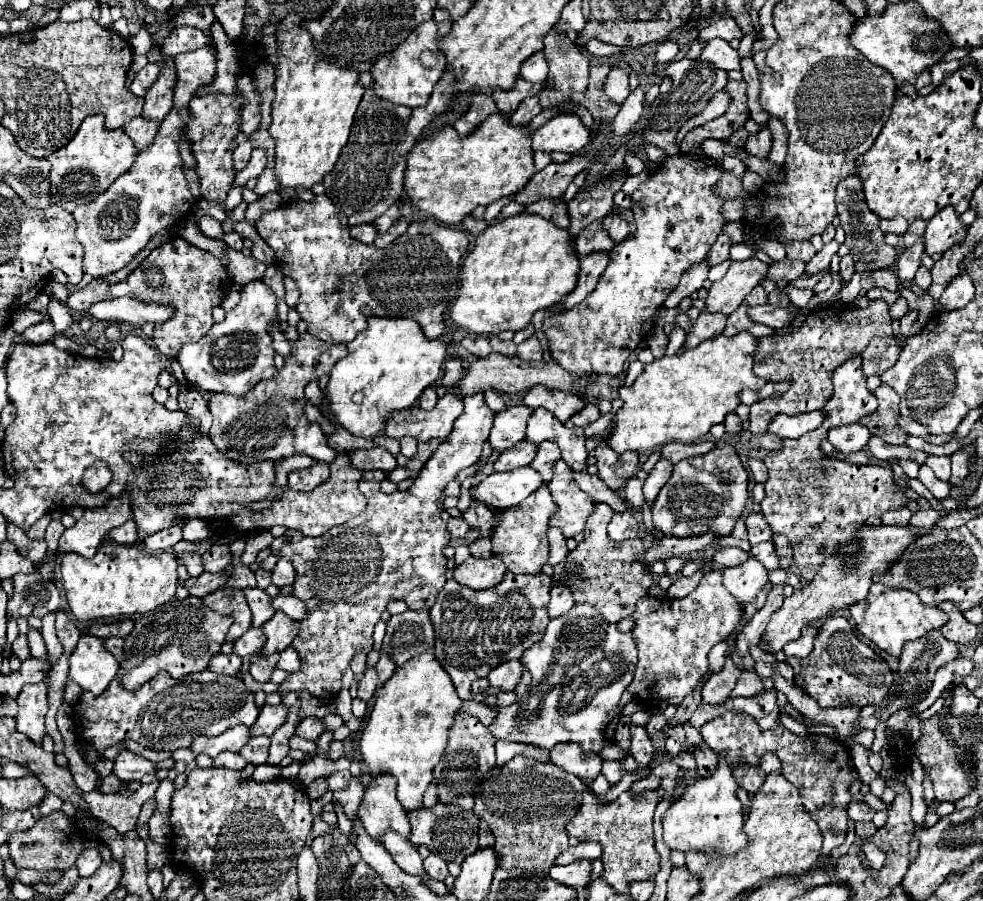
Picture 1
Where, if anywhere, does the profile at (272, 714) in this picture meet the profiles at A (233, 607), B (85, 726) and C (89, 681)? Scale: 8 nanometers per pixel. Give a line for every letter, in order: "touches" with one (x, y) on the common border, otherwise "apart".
A: apart
B: touches (256, 718)
C: apart

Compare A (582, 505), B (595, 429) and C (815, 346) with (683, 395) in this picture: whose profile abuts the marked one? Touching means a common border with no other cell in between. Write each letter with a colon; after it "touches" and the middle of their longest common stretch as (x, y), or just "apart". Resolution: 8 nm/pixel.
A: apart
B: touches (611, 426)
C: touches (756, 364)

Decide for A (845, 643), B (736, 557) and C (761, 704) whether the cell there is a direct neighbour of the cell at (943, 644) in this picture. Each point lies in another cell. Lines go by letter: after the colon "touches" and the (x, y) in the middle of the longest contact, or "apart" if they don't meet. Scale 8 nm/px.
A: touches (887, 692)
B: apart
C: apart

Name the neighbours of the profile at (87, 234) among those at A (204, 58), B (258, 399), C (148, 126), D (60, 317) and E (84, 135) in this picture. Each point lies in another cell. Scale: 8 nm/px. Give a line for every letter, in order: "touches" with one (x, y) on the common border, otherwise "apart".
A: touches (180, 109)
B: apart
C: touches (154, 138)
D: apart
E: touches (110, 184)

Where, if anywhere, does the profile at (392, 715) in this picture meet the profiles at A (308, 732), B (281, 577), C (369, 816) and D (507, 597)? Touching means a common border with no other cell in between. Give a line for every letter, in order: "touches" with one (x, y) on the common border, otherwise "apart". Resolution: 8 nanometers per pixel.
A: apart
B: apart
C: touches (396, 788)
D: touches (447, 673)

